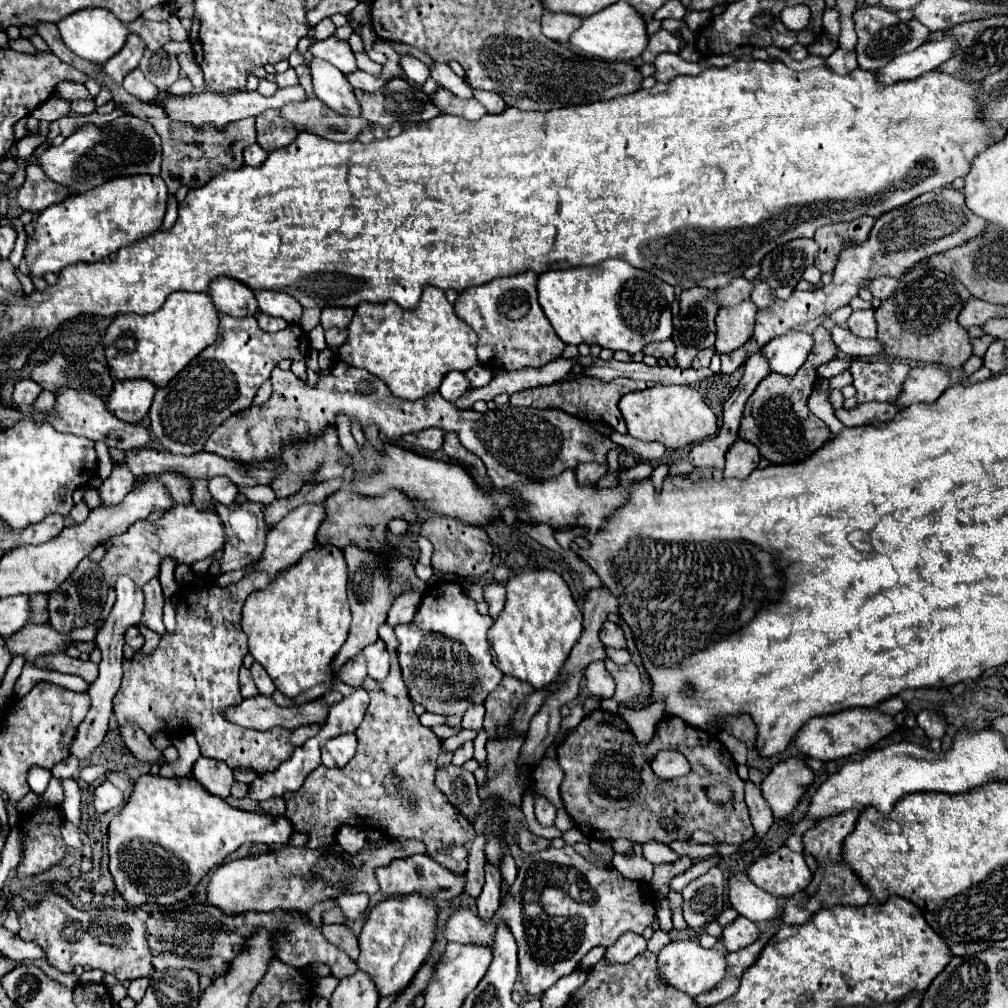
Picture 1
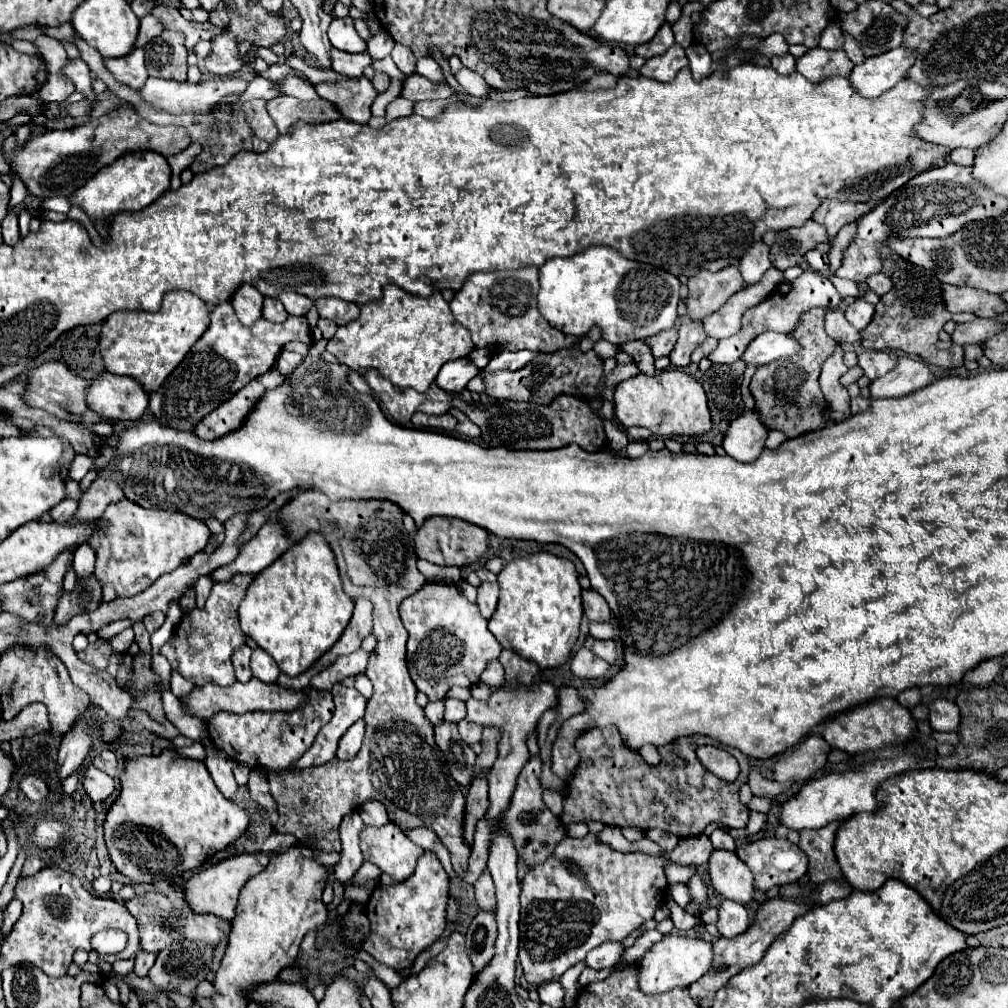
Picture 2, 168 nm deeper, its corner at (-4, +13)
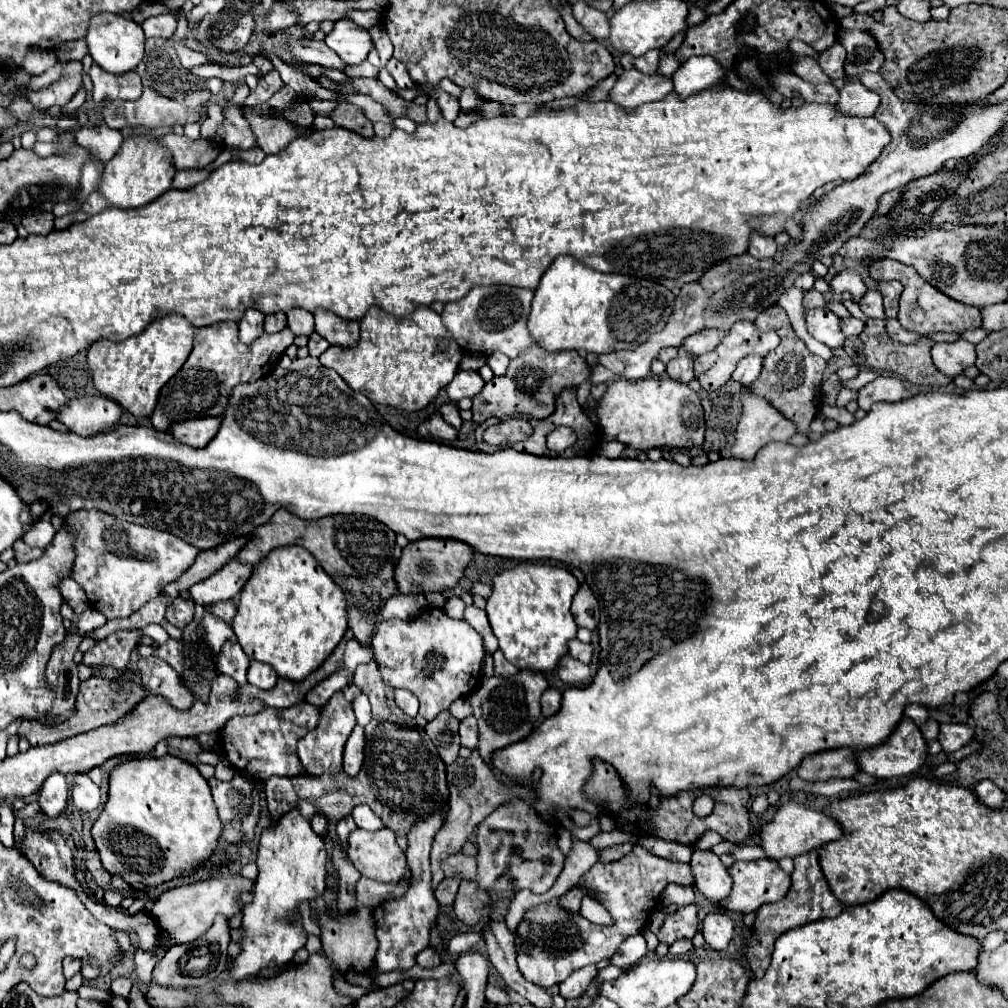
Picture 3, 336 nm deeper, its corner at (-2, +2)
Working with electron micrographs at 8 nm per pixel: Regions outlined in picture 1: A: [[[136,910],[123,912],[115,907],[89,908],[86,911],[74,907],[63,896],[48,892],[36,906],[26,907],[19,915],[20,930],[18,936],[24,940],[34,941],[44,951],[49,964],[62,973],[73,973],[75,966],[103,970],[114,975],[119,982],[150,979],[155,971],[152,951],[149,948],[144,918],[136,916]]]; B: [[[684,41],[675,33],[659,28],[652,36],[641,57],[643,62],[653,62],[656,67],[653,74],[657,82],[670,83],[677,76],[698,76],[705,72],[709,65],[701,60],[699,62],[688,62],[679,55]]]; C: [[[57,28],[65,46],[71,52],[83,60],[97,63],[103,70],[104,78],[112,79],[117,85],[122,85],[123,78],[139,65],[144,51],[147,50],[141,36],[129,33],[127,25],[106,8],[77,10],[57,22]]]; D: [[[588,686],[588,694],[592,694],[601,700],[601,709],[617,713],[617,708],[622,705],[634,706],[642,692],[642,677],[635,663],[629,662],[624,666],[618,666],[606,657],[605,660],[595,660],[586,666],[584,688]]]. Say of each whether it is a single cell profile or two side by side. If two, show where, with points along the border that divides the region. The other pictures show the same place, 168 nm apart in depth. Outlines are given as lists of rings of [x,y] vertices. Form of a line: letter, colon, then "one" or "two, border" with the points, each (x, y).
A: one
B: two, border (678, 53), (662, 52), (653, 60), (653, 63)
C: two, border (129, 33), (123, 46), (100, 65)
D: two, border (605, 660), (604, 665), (614, 680), (614, 694), (609, 698), (600, 699)

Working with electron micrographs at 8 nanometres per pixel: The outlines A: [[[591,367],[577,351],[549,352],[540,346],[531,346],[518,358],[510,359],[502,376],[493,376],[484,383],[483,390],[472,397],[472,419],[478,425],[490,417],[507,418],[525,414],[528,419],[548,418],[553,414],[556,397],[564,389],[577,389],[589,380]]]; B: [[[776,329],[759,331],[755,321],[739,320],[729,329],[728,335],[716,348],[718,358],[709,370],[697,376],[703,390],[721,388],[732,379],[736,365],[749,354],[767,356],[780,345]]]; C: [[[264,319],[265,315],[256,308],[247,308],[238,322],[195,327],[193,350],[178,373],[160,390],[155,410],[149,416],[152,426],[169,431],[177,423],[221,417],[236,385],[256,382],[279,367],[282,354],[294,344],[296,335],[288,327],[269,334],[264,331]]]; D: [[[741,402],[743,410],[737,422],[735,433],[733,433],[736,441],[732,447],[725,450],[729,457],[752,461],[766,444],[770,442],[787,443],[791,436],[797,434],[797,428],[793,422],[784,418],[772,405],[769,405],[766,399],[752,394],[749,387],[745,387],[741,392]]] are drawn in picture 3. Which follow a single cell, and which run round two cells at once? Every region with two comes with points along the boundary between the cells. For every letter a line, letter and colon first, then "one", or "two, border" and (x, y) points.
A: one
B: one
C: two, border (237, 322), (238, 338), (243, 343), (249, 343), (265, 331)
D: one

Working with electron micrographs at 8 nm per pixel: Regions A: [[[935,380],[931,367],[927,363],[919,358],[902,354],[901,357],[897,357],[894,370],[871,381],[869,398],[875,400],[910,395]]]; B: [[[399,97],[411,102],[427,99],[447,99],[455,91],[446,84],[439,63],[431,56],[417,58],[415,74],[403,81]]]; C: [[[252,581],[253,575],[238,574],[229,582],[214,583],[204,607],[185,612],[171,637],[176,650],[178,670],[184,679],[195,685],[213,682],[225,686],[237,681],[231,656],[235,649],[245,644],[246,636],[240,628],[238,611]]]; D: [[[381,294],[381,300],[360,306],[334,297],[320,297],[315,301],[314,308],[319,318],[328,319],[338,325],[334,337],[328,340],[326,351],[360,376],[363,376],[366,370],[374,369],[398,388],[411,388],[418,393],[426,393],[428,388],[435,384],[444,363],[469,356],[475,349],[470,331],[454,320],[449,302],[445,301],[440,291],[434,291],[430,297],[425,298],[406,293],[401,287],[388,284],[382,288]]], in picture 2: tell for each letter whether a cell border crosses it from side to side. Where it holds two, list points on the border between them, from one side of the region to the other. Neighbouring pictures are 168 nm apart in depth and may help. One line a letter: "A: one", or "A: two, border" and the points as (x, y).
A: one
B: two, border (415, 74), (425, 76), (432, 82), (445, 83)
C: one
D: two, border (359, 306), (359, 314), (353, 320), (338, 326)

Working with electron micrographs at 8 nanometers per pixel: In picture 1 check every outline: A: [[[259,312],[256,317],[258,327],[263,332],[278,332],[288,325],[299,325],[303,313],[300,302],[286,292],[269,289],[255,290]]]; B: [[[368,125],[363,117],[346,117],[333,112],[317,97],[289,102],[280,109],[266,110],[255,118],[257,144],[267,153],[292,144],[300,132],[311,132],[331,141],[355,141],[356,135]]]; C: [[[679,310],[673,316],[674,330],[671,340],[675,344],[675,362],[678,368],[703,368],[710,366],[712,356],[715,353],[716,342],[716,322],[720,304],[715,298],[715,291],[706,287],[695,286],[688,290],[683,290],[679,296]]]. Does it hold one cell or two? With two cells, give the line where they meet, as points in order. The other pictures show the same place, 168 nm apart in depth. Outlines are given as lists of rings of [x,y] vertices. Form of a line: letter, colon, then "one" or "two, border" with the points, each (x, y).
A: two, border (259, 312), (281, 317), (289, 324)
B: two, border (279, 109), (280, 114), (299, 132)
C: two, border (714, 347), (710, 346), (702, 349), (693, 358), (691, 367)

